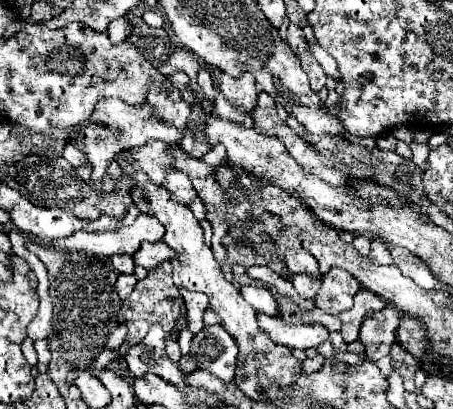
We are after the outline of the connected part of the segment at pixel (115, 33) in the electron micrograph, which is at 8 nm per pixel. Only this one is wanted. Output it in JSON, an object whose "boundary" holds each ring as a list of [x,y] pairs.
{"boundary":[[[118,18],[118,20],[110,22],[106,32],[108,32],[108,38],[112,44],[120,44],[122,40],[126,40],[126,34],[130,34],[130,26],[124,18]]]}

